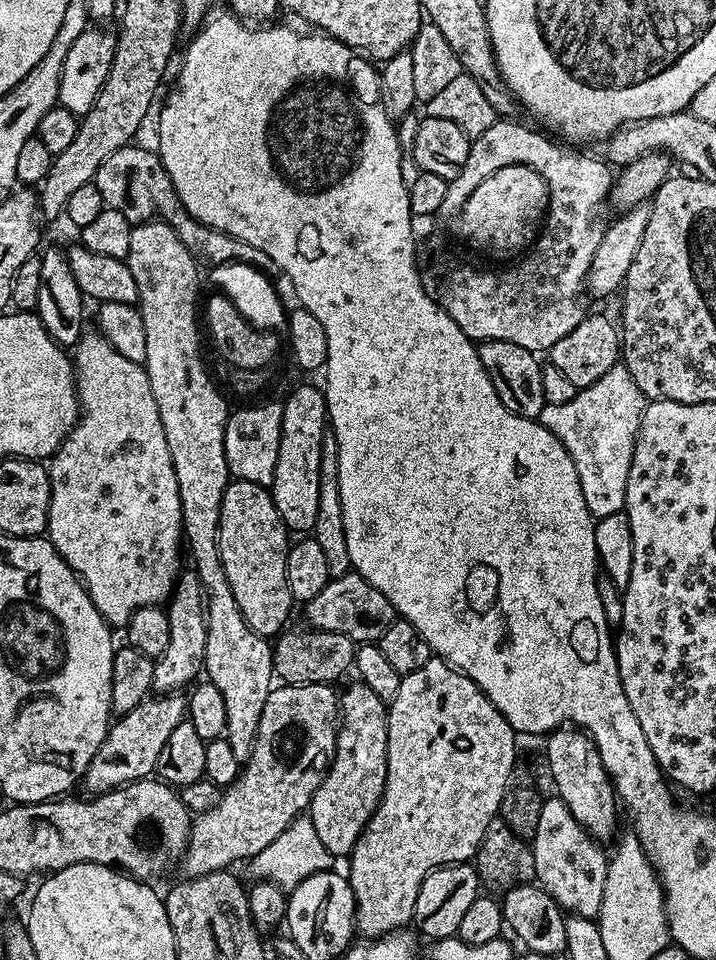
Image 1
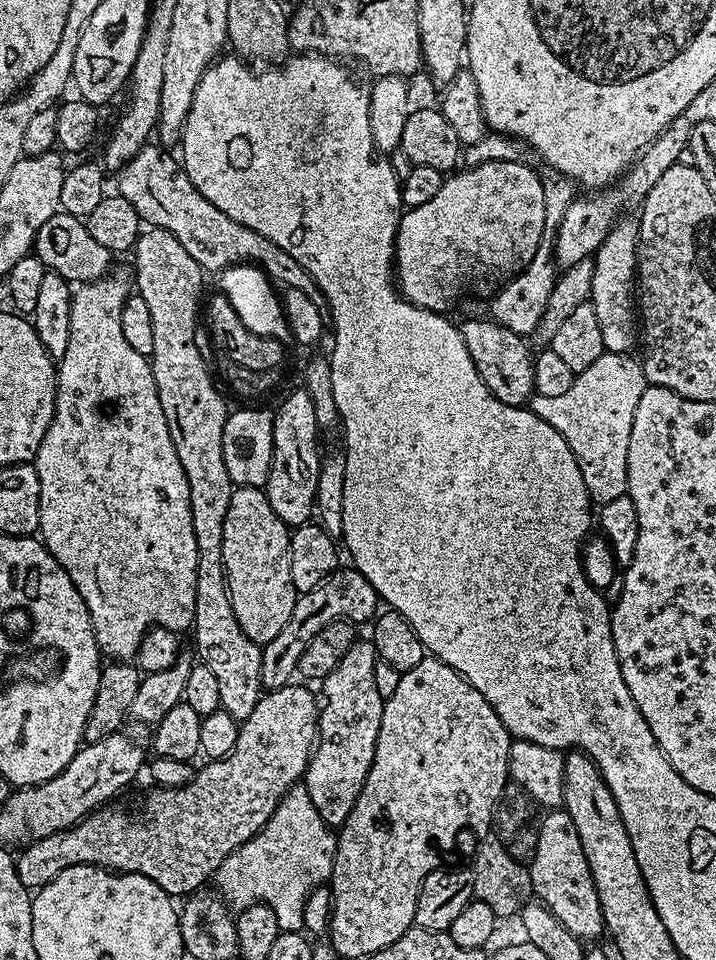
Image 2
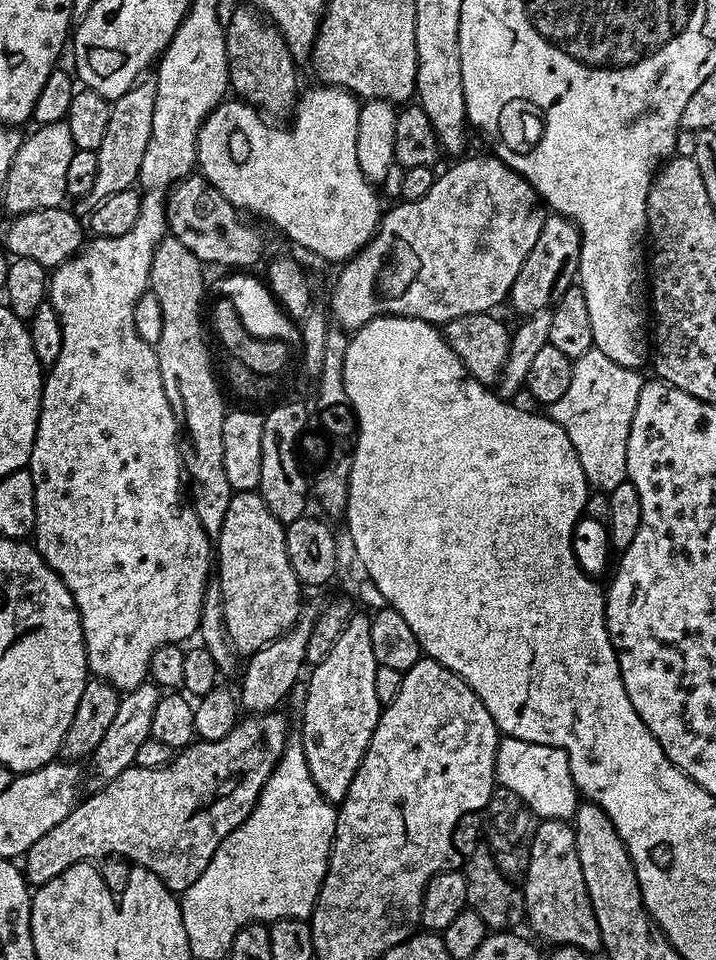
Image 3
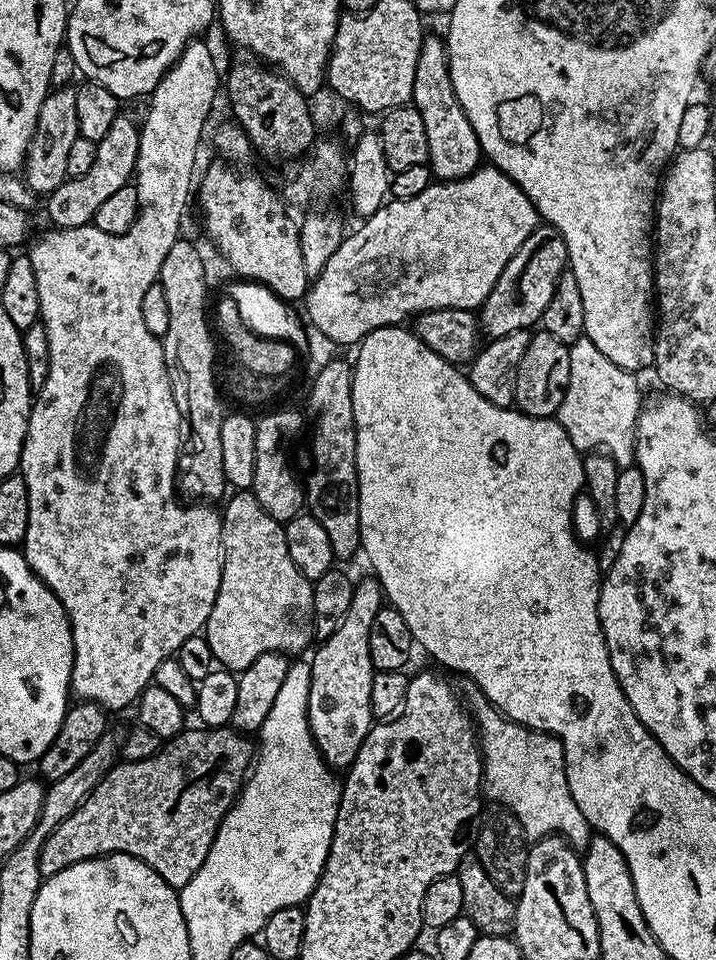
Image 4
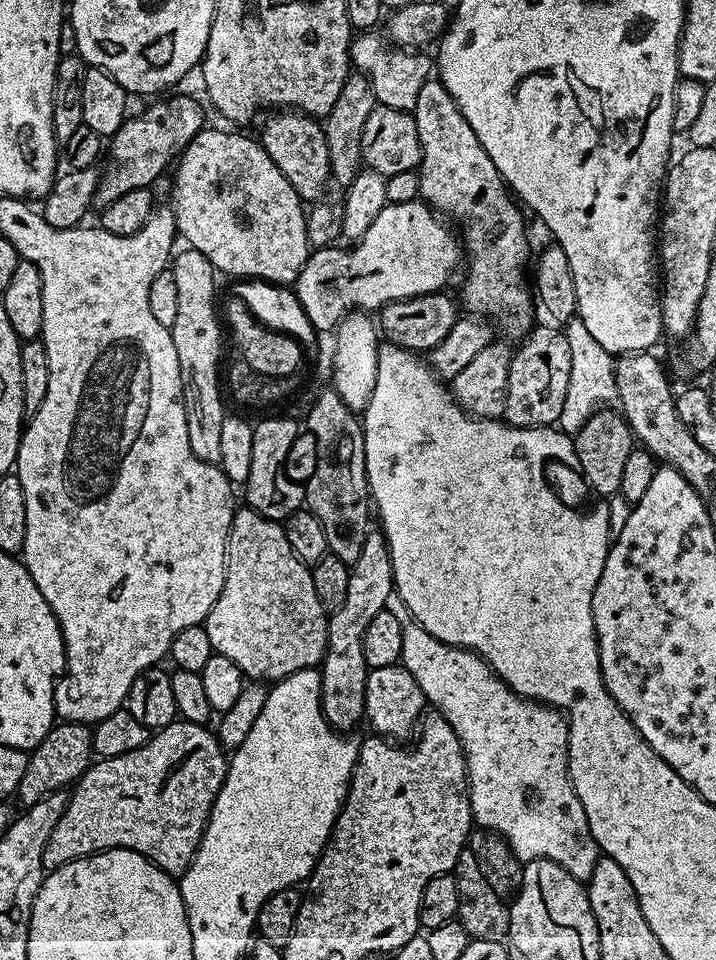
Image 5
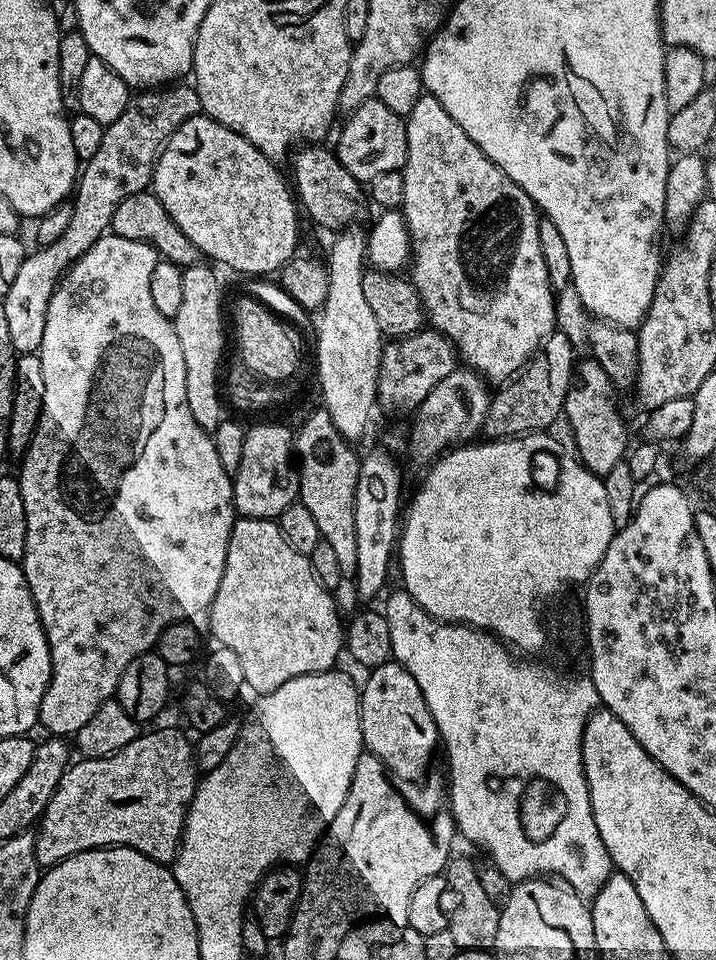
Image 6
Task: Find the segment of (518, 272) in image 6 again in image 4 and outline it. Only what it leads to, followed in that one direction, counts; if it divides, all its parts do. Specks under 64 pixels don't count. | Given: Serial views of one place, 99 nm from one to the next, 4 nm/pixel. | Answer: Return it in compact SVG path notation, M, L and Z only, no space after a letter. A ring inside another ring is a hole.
M432 34L425 35L422 50L418 50L411 107L416 108L418 114L422 114L428 143L427 165L437 181L460 180L481 167L482 153L478 134L474 134L474 126L470 126L470 118L466 118L454 94L454 82L450 78L448 65L448 46L441 37L439 40Z

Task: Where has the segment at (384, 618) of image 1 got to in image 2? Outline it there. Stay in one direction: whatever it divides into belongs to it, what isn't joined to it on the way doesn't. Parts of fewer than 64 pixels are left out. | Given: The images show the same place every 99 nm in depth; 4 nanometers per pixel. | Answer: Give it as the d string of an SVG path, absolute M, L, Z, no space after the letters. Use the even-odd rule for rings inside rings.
M355 566L337 567L336 571L318 586L309 592L301 592L296 597L294 614L290 614L290 622L282 626L275 638L262 648L262 682L264 688L285 688L287 684L293 683L297 675L296 667L298 658L302 658L302 650L310 646L314 634L322 630L322 626L330 626L335 620L351 620L353 624L360 626L362 622L371 621L377 615L378 597L376 588L370 586L370 582L361 574Z

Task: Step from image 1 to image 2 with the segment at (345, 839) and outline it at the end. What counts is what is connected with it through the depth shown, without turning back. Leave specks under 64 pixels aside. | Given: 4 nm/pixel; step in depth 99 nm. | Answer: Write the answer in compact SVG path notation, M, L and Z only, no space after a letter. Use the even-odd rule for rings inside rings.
M357 642L346 650L342 662L330 670L330 674L322 681L322 703L320 704L320 726L318 739L312 756L308 759L308 769L304 772L303 785L310 794L310 802L314 802L314 810L322 814L322 822L336 830L350 818L350 810L354 810L354 802L358 802L358 794L362 794L362 786L366 782L366 774L370 774L370 766L374 762L374 750L378 742L378 730L382 722L383 698L378 694L378 686L374 683L374 670L377 666L376 651L371 642Z

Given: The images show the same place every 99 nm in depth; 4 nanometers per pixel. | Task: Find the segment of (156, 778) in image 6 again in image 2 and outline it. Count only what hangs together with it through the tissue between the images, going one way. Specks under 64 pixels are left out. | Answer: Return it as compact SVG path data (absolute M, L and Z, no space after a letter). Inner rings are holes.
M293 682L287 684L285 688L273 688L265 691L260 697L258 706L254 706L254 714L250 714L250 718L246 718L240 724L240 733L238 734L238 742L236 749L230 754L223 756L221 760L208 760L205 768L202 767L197 771L195 778L188 784L183 784L181 788L162 788L153 787L153 792L148 792L141 802L140 808L136 808L131 812L128 808L112 808L116 806L105 806L97 811L90 813L70 828L64 828L61 832L55 832L49 836L44 836L41 840L33 840L23 849L21 856L15 857L16 869L18 870L18 878L22 878L22 886L26 886L30 890L39 890L49 884L58 874L62 874L62 870L66 870L70 866L78 866L79 864L94 864L101 868L115 870L117 873L137 872L146 878L150 878L154 882L158 882L158 886L162 886L162 890L166 890L169 896L173 898L184 898L189 894L195 893L204 883L211 881L215 877L216 872L222 866L222 862L226 859L234 849L245 844L250 838L254 838L266 826L266 822L270 818L270 814L274 814L274 810L278 806L278 802L295 784L301 783L304 778L304 772L308 769L308 759L312 756L312 750L316 746L318 739L318 729L320 726L320 704L318 696L311 692L303 683Z

